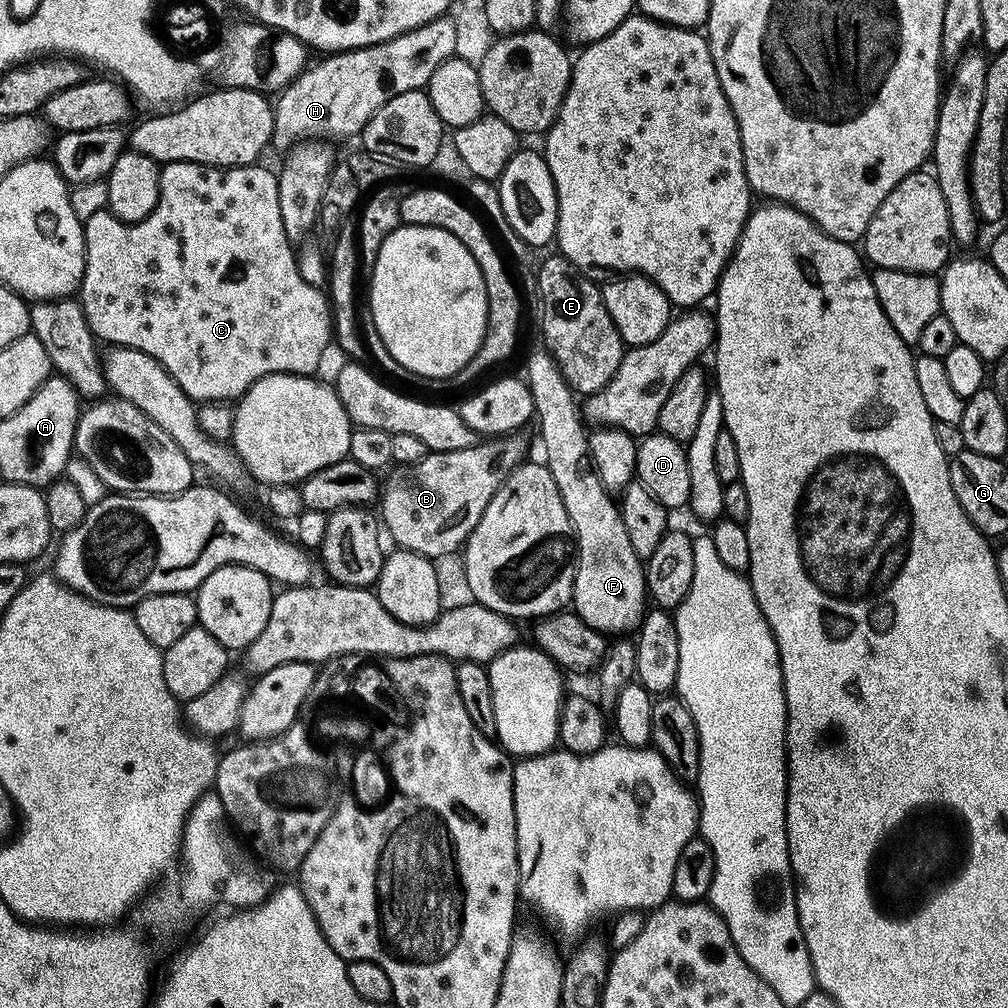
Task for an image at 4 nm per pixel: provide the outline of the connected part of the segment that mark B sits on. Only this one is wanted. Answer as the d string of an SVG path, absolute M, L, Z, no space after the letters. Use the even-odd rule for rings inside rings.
M522 437L488 438L466 450L429 452L422 462L393 467L378 507L379 519L387 535L392 535L393 545L429 558L448 556L456 547L457 551L478 526L496 491L504 487L504 479L525 463Z

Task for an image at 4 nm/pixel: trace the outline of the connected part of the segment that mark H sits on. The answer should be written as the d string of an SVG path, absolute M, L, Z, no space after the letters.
M443 16L420 28L408 31L398 38L390 39L386 43L378 43L372 47L355 48L348 52L331 53L323 57L318 64L309 65L288 87L284 89L275 101L273 112L275 126L272 131L273 149L289 151L295 145L307 141L309 138L322 140L330 135L334 138L348 138L361 135L366 122L381 109L390 99L398 94L421 91L428 85L434 70L442 62L451 59L455 50L455 26L449 17Z

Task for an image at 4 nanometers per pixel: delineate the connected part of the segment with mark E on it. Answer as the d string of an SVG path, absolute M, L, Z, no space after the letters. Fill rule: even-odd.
M559 254L546 257L536 272L536 288L540 291L540 332L544 335L543 347L552 355L573 392L584 398L602 390L606 382L614 378L626 351L625 342L618 334L618 326L614 326L610 310L606 310L601 285L596 285L592 280L595 279L591 275L581 272L565 256Z

